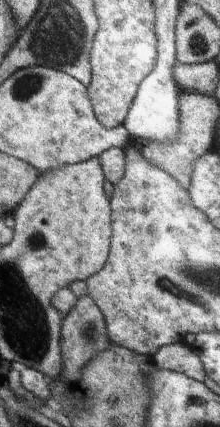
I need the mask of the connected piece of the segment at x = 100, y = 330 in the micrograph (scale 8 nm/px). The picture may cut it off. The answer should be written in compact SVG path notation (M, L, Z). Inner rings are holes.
M90 295L79 298L61 326L61 353L63 354L63 374L61 379L64 379L67 384L78 382L88 361L94 359L99 352L109 349L113 344L108 333L103 312L90 298Z

